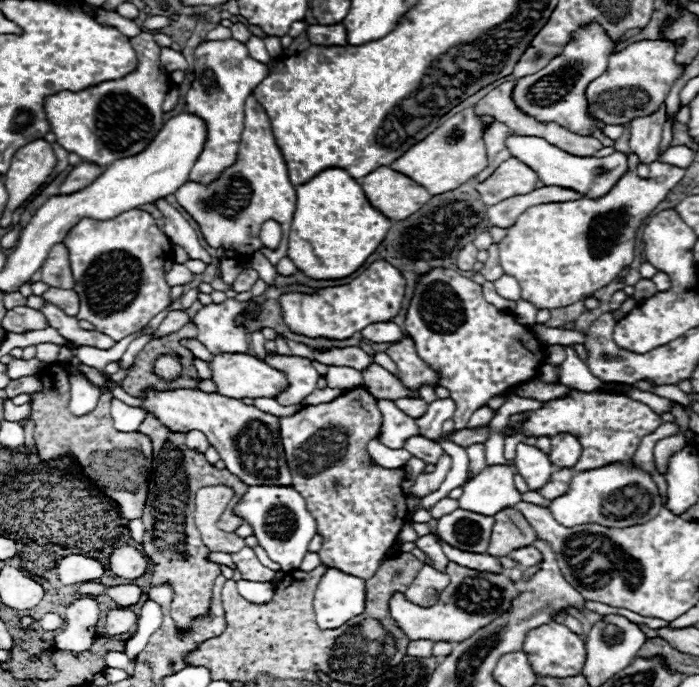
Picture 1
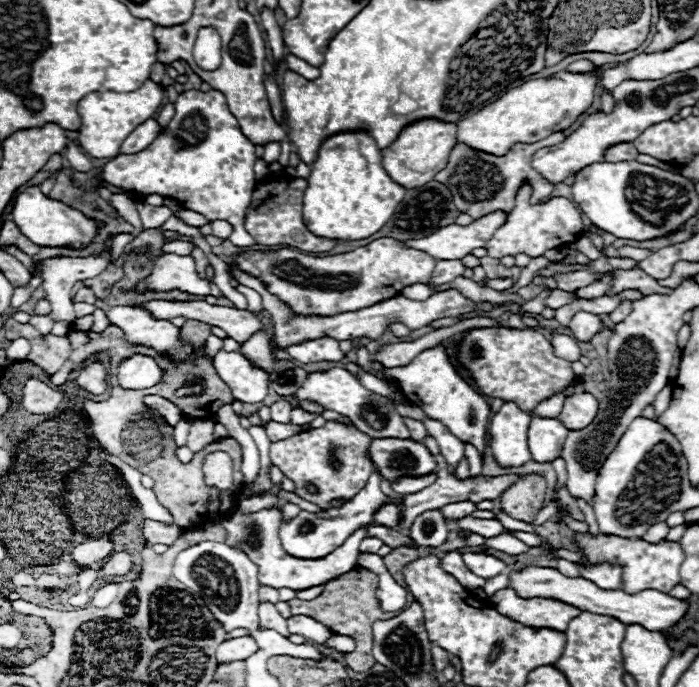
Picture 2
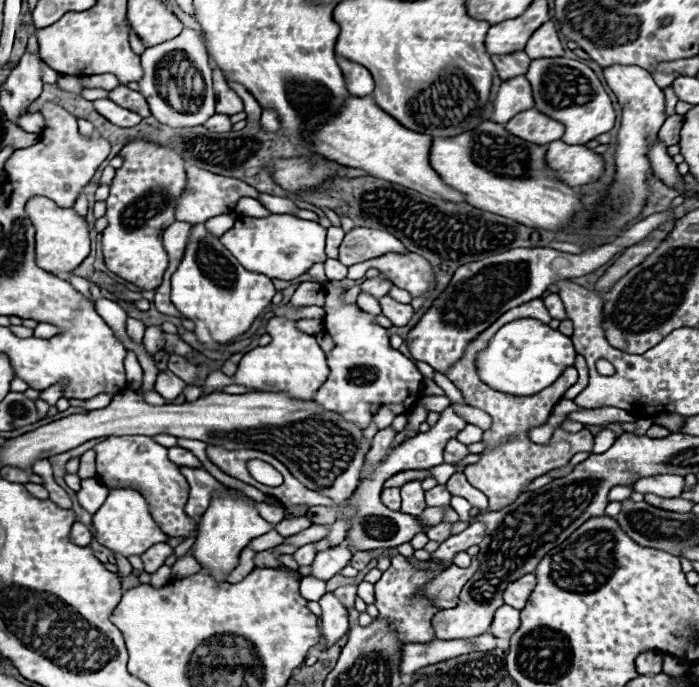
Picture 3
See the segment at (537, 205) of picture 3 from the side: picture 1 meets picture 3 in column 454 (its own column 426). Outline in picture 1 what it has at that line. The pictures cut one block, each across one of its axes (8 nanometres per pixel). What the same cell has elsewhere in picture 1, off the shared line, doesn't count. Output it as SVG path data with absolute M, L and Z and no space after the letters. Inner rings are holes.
M466 108L456 116L448 118L442 126L438 126L438 130L430 132L422 142L412 146L406 154L402 154L402 158L392 162L390 168L402 174L408 174L408 178L424 186L430 192L430 196L456 190L458 186L474 178L478 172L482 172L488 164L486 148L482 140L482 128L488 122L494 122L494 118L476 116L472 108Z

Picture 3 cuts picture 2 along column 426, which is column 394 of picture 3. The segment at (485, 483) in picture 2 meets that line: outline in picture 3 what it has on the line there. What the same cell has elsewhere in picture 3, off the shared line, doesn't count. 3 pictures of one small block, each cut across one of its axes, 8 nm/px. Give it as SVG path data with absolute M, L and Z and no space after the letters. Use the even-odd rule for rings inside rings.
M400 488L382 490L382 504L390 510L400 510Z

